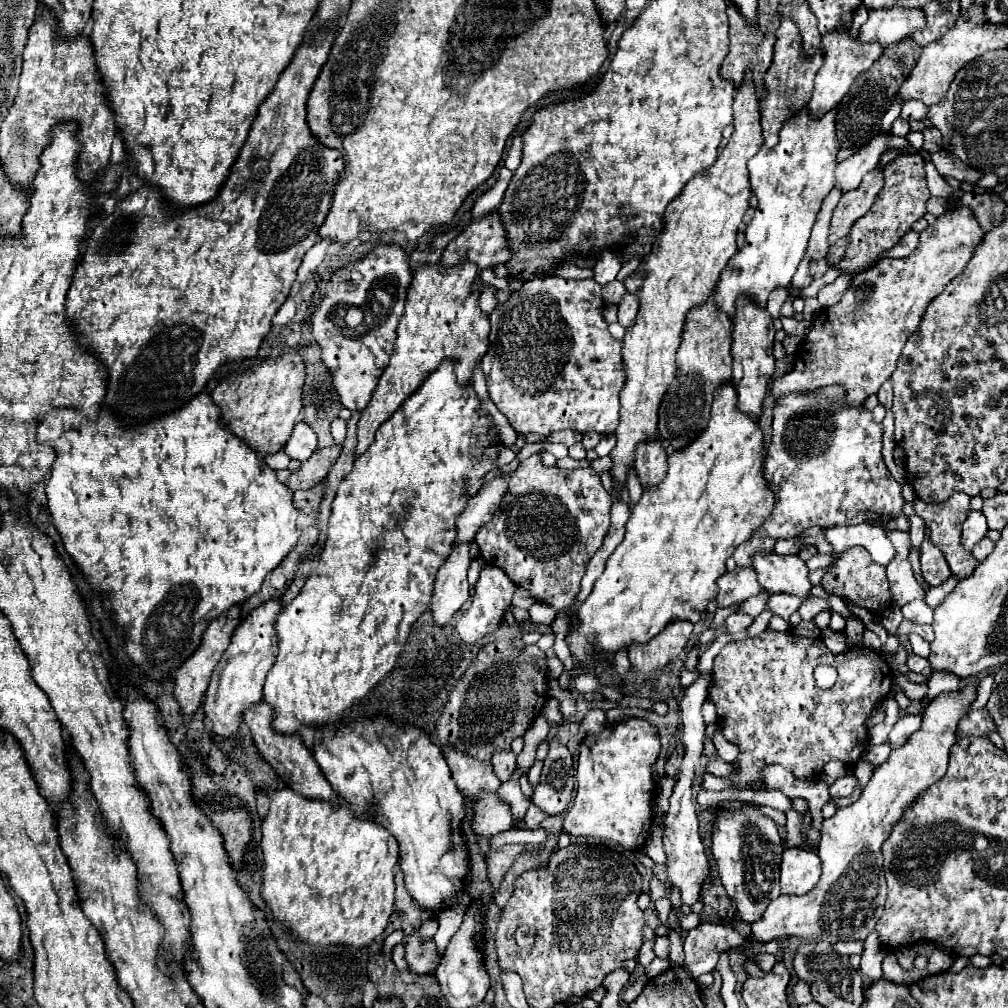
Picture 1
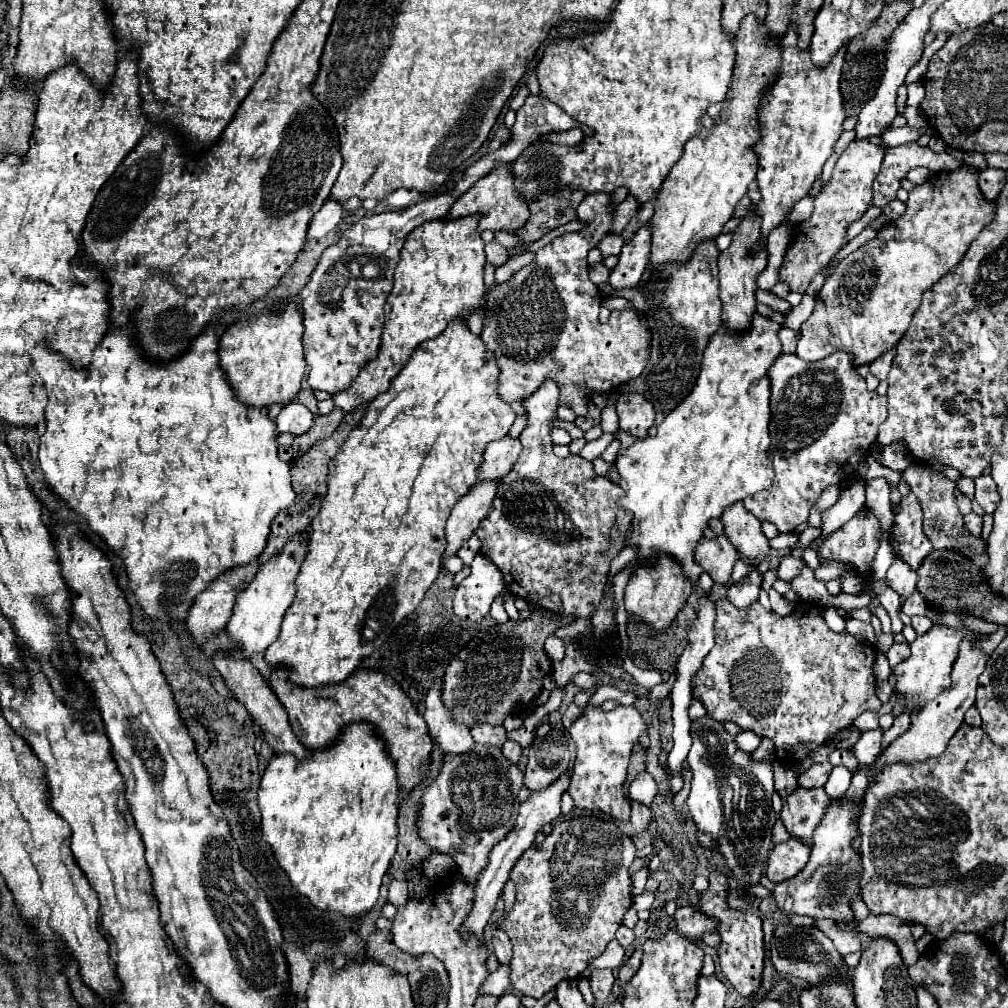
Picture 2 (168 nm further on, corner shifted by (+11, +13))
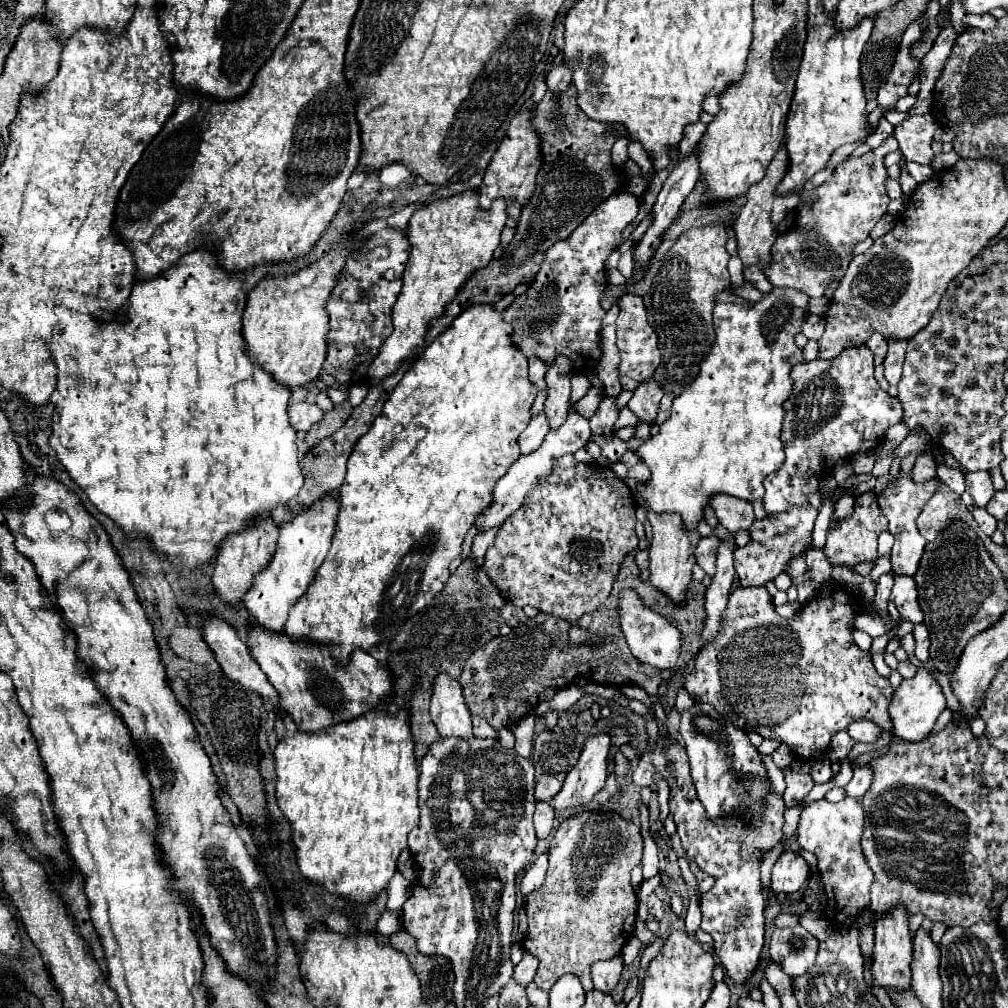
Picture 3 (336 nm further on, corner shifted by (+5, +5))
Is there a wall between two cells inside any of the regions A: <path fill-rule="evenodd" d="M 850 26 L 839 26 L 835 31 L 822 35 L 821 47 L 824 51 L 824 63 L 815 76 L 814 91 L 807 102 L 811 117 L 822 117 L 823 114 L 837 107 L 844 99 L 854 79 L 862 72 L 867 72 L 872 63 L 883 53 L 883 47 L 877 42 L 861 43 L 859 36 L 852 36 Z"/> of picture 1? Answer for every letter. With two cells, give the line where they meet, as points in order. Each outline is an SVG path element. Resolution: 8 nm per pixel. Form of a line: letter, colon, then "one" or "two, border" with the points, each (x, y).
A: one

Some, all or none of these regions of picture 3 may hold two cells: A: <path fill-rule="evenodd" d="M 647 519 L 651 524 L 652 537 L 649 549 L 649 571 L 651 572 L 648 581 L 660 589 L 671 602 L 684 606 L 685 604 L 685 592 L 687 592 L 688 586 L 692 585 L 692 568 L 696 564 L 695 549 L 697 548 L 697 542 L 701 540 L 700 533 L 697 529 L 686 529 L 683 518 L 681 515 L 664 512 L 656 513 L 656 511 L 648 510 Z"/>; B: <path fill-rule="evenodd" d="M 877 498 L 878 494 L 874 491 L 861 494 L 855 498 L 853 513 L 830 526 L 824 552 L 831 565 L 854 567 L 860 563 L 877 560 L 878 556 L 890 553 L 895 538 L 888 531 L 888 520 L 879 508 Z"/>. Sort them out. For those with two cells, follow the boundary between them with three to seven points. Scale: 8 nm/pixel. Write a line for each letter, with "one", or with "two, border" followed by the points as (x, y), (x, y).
A: one
B: two, border (887, 530), (883, 530), (878, 535), (878, 555)

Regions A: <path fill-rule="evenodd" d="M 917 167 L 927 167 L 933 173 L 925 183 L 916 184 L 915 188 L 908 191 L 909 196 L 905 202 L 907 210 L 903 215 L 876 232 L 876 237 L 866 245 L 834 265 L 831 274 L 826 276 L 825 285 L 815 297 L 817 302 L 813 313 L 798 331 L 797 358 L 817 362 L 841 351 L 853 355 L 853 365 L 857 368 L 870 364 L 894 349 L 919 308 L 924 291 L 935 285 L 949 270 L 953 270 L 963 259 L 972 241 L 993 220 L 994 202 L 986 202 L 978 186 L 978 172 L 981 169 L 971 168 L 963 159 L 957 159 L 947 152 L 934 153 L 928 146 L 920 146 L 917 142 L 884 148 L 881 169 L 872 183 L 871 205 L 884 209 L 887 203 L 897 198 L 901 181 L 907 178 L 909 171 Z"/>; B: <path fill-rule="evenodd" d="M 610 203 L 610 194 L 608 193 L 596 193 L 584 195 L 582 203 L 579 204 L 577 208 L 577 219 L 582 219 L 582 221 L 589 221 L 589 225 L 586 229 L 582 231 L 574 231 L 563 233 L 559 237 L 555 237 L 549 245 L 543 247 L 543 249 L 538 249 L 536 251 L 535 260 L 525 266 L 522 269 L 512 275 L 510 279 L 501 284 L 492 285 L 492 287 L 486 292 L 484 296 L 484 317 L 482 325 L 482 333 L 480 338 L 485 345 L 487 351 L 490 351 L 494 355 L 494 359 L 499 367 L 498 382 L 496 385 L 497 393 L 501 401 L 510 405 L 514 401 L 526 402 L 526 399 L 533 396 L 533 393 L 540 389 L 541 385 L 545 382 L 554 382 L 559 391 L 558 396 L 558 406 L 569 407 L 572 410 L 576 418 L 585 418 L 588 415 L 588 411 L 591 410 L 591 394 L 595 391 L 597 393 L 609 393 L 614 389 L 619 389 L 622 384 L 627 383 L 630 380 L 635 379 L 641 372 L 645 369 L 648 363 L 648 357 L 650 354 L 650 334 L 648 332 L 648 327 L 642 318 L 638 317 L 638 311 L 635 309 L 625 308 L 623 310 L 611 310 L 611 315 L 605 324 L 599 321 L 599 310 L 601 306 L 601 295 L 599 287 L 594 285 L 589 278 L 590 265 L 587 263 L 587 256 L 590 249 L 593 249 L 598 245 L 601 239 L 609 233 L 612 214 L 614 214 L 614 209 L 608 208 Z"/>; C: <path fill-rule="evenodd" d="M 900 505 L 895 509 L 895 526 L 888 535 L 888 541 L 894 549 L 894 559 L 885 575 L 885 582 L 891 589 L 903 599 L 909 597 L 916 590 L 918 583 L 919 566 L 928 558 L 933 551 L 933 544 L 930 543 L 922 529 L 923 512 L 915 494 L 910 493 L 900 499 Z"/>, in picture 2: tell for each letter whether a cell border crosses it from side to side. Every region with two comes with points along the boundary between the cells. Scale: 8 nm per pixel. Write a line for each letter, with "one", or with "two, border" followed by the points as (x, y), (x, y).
A: two, border (933, 171), (970, 168), (977, 172)
B: one
C: two, border (896, 558), (901, 558), (915, 572)

